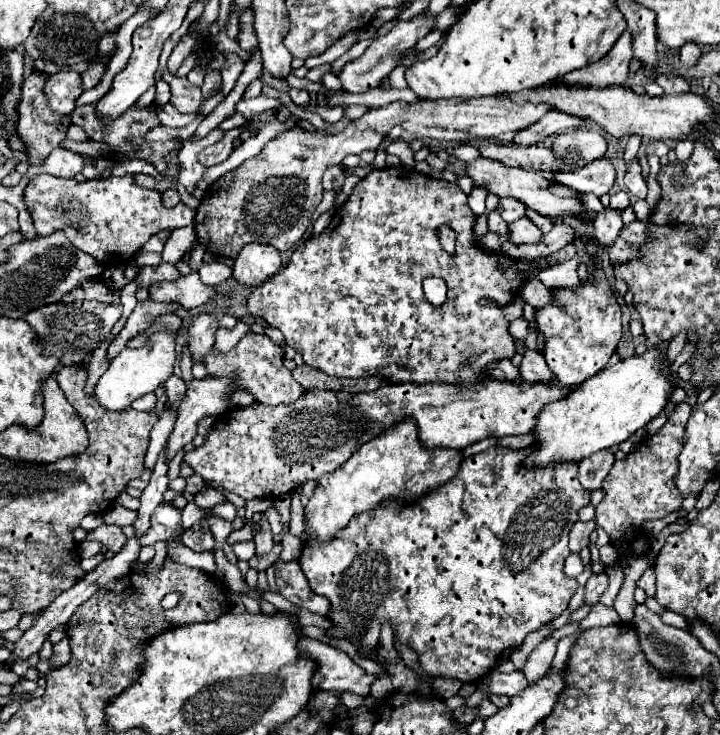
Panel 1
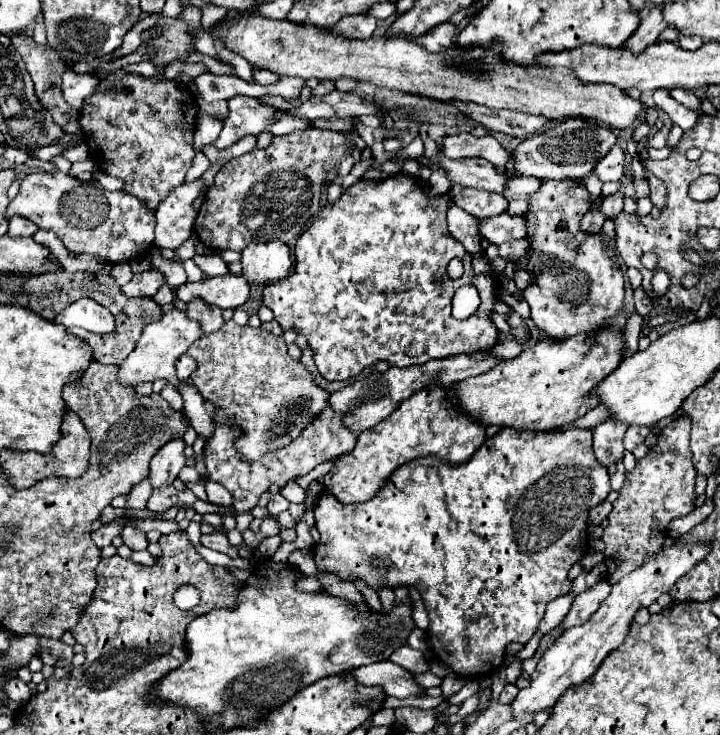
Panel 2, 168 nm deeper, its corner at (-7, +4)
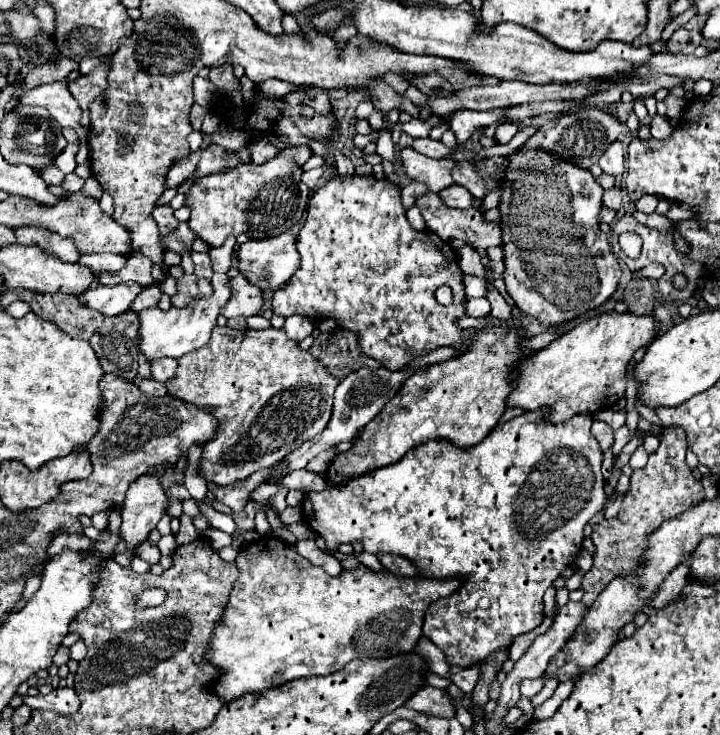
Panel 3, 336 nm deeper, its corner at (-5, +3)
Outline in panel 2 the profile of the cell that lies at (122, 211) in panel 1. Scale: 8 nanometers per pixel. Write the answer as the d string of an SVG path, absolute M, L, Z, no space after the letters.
M52 171L52 173L32 173L24 177L20 185L20 193L10 201L6 217L12 215L22 215L30 221L34 221L40 229L54 231L66 245L70 253L90 253L98 259L110 261L110 263L124 263L140 257L146 253L152 243L154 243L154 227L156 227L156 217L154 211L144 205L138 197L132 197L130 193L120 191L106 191L100 185L94 183L82 183L80 179L62 173L62 171Z

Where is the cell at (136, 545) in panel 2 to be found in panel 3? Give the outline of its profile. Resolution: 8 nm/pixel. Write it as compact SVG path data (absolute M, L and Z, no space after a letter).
M144 542L142 546L138 546L136 554L138 554L142 560L146 560L148 564L158 564L158 560L160 560L160 550L158 550L158 546L154 546L154 544L150 544L150 542Z

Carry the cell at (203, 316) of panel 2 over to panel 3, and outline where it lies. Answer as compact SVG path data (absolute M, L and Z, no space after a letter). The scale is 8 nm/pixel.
M182 274L176 280L176 294L172 296L172 306L182 308L196 296L210 296L212 284L208 278L200 278L196 274Z

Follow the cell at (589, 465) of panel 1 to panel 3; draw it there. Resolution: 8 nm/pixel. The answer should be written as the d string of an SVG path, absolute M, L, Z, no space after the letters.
M594 420L594 424L592 424L592 434L594 434L594 438L598 440L598 444L600 444L602 450L608 450L608 448L614 444L614 430L612 430L606 422Z

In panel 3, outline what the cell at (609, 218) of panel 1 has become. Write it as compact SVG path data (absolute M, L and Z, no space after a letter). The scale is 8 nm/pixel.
M610 188L610 190L604 190L604 206L606 208L612 208L612 210L618 210L622 204L622 194L620 194L620 188Z

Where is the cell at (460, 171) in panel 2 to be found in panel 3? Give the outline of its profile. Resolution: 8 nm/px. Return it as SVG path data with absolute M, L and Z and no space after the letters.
M402 148L400 156L398 156L398 164L402 166L402 170L408 178L428 186L428 190L432 190L432 192L440 192L446 186L454 184L450 170L456 162L450 158L434 160L434 158L426 158L426 156L414 152L412 148Z

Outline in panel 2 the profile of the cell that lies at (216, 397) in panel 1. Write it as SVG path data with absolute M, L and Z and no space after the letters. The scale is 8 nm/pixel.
M172 439L164 449L158 449L158 453L150 461L150 479L152 487L158 489L162 485L172 483L180 469L186 465L186 455L184 455L184 439Z

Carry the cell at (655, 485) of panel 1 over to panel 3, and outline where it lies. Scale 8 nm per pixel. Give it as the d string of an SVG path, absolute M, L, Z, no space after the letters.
M666 428L662 430L658 452L650 454L648 464L642 470L634 470L630 476L630 490L622 500L622 508L616 518L602 520L594 526L590 540L596 546L594 564L590 572L584 574L580 590L584 592L582 600L586 608L592 606L596 596L610 584L610 580L618 578L618 574L626 574L626 570L634 570L638 566L638 558L646 552L646 538L668 518L674 518L688 510L694 502L704 498L702 484L692 476L686 464L686 432L682 428Z

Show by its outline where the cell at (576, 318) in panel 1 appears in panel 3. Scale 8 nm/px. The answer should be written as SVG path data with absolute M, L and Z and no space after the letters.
M526 150L526 152L512 152L508 154L508 164L502 168L502 172L498 174L500 182L502 182L502 198L498 204L500 210L500 226L502 226L502 250L504 250L504 282L506 282L506 290L510 294L510 298L516 302L516 306L528 314L538 318L546 328L550 326L558 326L562 322L568 322L572 318L576 318L580 312L588 312L600 304L604 304L616 290L618 280L620 280L620 264L614 256L614 252L610 250L608 238L604 232L600 232L598 228L598 214L602 210L602 186L594 180L594 176L590 174L590 170L582 170L580 166L574 166L572 162L562 162L560 158L554 158L552 154L546 154L542 150Z

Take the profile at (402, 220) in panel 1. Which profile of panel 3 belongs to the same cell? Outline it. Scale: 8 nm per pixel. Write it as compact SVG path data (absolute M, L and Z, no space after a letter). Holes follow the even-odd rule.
M336 176L332 180L328 180L324 186L320 186L312 196L310 196L310 202L308 202L308 216L306 216L306 224L304 228L300 230L298 238L296 238L296 248L302 256L302 262L300 262L300 270L294 272L294 276L290 278L290 282L286 286L282 286L282 290L276 290L274 292L274 300L272 300L272 310L274 314L280 314L280 316L292 316L292 314L300 314L300 316L306 316L306 318L312 318L312 320L324 320L324 318L334 318L338 320L338 326L346 328L346 330L352 330L358 334L358 344L362 346L362 352L374 360L378 360L384 368L388 370L400 370L400 366L412 362L416 356L424 356L428 352L432 352L434 348L440 348L440 346L456 346L456 344L466 344L466 334L454 324L456 318L464 316L464 302L466 302L466 294L464 294L464 282L462 282L462 270L458 268L458 262L456 262L456 254L454 250L442 240L438 238L436 234L428 232L428 230L414 230L408 220L406 220L406 212L402 208L402 200L400 200L400 190L386 182L386 180L378 180L374 176ZM442 284L448 284L452 288L452 304L450 306L440 306L434 298L434 292L442 286Z

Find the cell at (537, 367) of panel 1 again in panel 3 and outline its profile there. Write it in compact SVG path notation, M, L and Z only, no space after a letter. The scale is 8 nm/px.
M488 282L488 294L486 294L490 306L492 306L492 316L498 320L508 320L512 314L512 308L506 304L506 300L500 296L500 292L494 288L492 282Z

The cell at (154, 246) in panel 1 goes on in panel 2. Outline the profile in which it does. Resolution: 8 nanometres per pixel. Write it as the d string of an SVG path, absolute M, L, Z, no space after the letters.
M202 177L172 189L172 193L164 201L160 201L156 209L156 247L178 249L192 235L198 213L192 203L200 195L200 187L204 187Z

